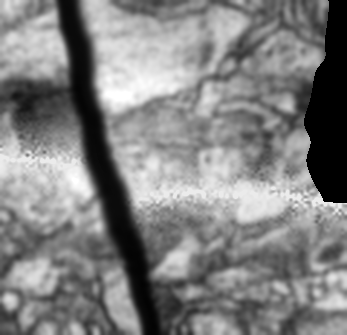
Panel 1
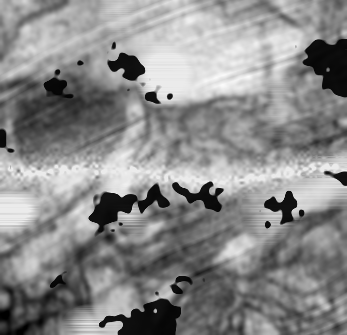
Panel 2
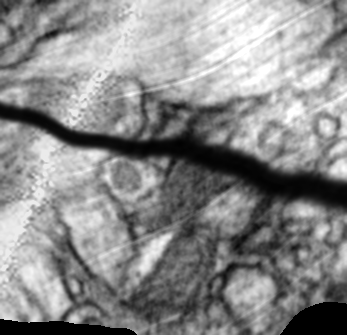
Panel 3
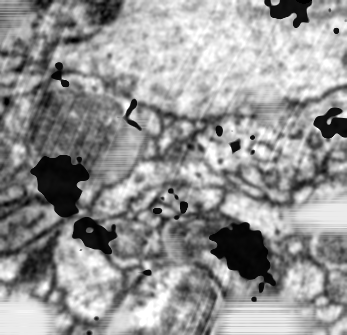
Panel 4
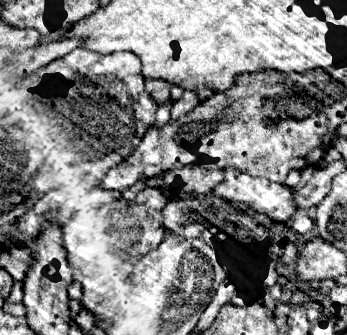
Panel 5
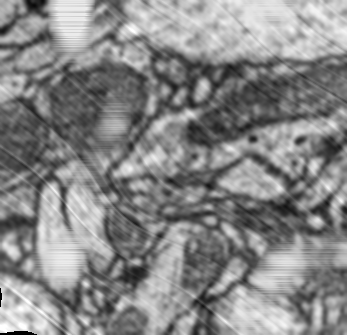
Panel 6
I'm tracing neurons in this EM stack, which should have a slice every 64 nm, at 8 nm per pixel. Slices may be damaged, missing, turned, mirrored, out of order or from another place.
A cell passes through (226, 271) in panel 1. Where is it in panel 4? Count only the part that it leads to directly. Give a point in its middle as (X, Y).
(303, 281)

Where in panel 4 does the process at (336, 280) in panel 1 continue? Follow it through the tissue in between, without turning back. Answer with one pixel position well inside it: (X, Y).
(333, 312)

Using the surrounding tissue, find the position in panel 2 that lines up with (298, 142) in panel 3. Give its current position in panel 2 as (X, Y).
(295, 139)

